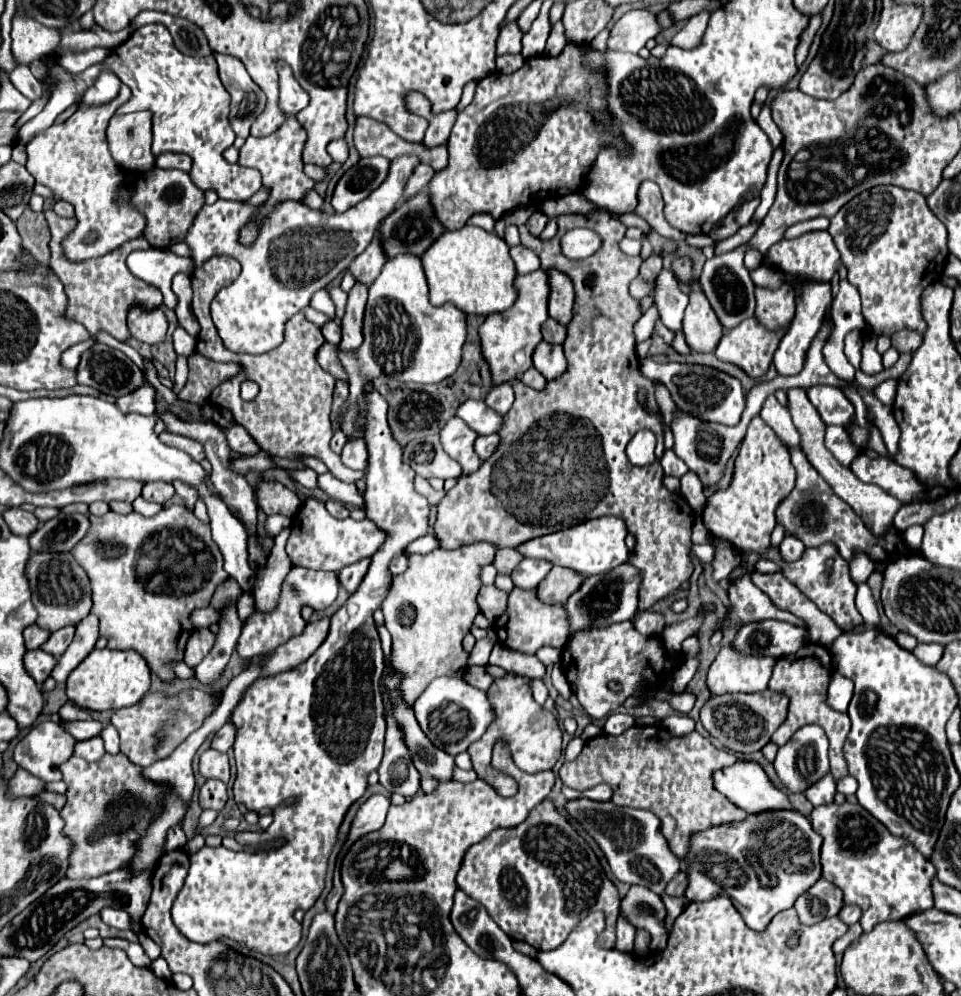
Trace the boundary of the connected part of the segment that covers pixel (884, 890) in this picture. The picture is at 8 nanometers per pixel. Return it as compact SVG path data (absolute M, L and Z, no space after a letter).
M829 804L813 808L809 816L815 832L823 836L821 868L823 878L843 890L843 902L863 910L861 928L871 932L875 924L885 920L903 920L911 912L933 906L933 864L909 840L893 836L879 820L875 820L859 804Z

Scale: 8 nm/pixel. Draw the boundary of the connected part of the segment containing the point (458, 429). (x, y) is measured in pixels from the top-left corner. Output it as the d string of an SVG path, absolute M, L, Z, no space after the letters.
M457 416L451 418L439 432L441 436L441 446L443 450L461 464L463 472L461 476L469 476L471 472L475 472L481 464L479 456L473 450L473 442L477 438L475 432L471 432L471 428L467 428L467 424L463 424L463 420L459 420Z

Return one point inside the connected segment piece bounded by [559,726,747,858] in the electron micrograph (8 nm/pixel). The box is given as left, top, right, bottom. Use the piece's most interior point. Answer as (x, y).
(647, 768)

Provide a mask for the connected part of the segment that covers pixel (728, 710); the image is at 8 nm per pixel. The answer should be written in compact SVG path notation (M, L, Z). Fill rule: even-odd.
M771 690L755 692L755 694L729 694L709 698L707 704L701 708L701 722L705 730L719 740L727 750L735 756L745 756L751 752L761 750L771 734L785 722L789 708L789 698L785 694L777 694Z

